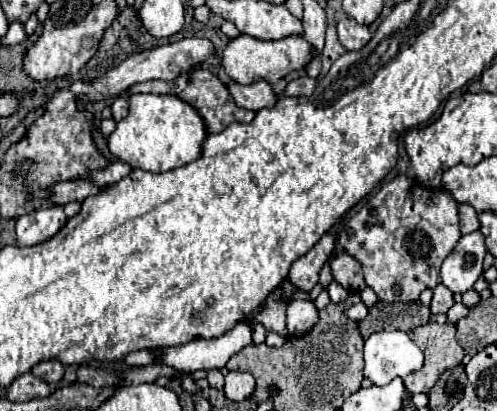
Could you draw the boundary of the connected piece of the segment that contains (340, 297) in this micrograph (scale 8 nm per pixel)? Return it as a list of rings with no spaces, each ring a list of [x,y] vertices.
[[[330,282],[330,286],[328,286],[328,294],[330,294],[330,300],[332,302],[344,302],[346,298],[348,298],[348,290],[346,288],[342,288],[338,282]]]

